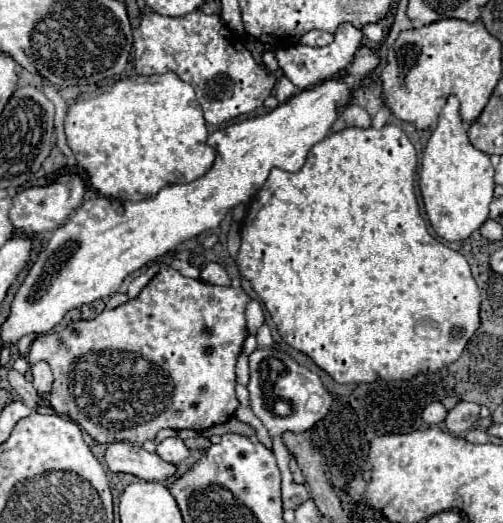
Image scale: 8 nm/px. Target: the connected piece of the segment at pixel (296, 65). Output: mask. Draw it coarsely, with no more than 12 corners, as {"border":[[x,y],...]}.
{"border":[[341,24],[321,48],[295,44],[277,52],[297,88],[345,70],[361,30]]}

